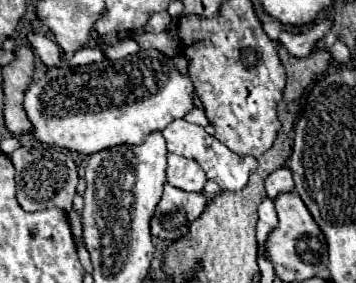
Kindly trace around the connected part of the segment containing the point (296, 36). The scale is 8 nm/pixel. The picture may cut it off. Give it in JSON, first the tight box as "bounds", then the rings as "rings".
{"bounds":[279,16,333,58],"rings":[[[327,16],[321,22],[315,22],[301,32],[281,32],[279,40],[289,50],[291,56],[303,58],[303,56],[311,54],[313,46],[331,30],[331,26],[333,26],[333,20]]]}

